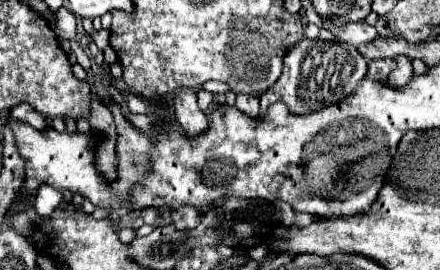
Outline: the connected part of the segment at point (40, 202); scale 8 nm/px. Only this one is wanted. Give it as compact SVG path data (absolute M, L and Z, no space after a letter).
M42 185L34 201L34 209L40 217L50 217L54 209L60 205L60 201L62 201L62 195L56 189L52 189L50 185Z

